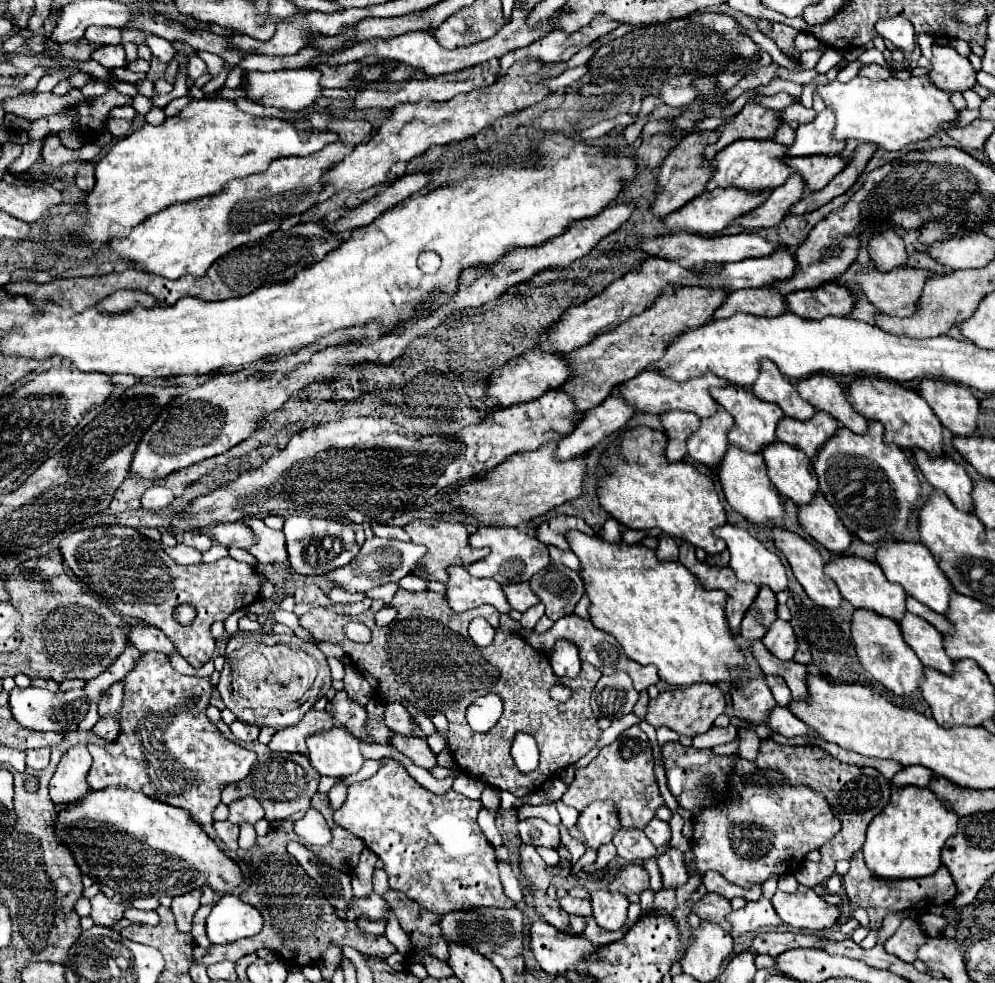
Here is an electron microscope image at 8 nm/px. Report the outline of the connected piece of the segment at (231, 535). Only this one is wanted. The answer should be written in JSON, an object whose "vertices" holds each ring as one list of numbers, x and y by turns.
{"vertices":[[242,521,214,525,214,529,210,529,210,533,212,533,212,537,214,537,216,543,220,543,220,545,224,545,228,549,230,547,248,549,248,547,252,547,256,543,256,535]]}

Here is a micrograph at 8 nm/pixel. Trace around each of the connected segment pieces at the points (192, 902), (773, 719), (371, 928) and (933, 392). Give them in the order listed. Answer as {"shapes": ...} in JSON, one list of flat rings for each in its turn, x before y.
{"shapes":[[[190,891,186,895,172,899,172,911,176,917,176,925,182,933,190,933,192,929,192,917,200,907,200,891]],[[780,705,772,707,772,711,768,713,766,727,770,727,774,733,780,733,784,737,796,737,796,735,814,737,814,735,810,735,810,729,790,713,790,709,780,707]],[[358,917,356,919,358,927,364,931,364,933,380,933,380,927,384,927,384,921,370,921,368,917]],[[922,379,918,393,954,435,970,435,976,431,978,399,968,387,940,379]]]}

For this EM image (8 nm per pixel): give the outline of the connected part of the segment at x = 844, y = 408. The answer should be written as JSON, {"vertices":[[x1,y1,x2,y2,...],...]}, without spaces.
{"vertices":[[818,373,810,375,806,379,800,379,794,383,794,389,798,395,814,405,818,411,830,413,834,419,838,419,844,427,848,427,854,433,864,433,868,423,866,419,852,409,852,405,846,401,844,389,828,375]]}

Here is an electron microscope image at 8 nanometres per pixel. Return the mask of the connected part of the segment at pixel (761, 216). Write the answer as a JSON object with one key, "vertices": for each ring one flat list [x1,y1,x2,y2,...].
{"vertices":[[794,173,784,185,776,187,758,209,742,215,738,219,738,223,746,231,774,227,788,215,790,207,802,199,802,193,804,193,804,181,798,173]]}

